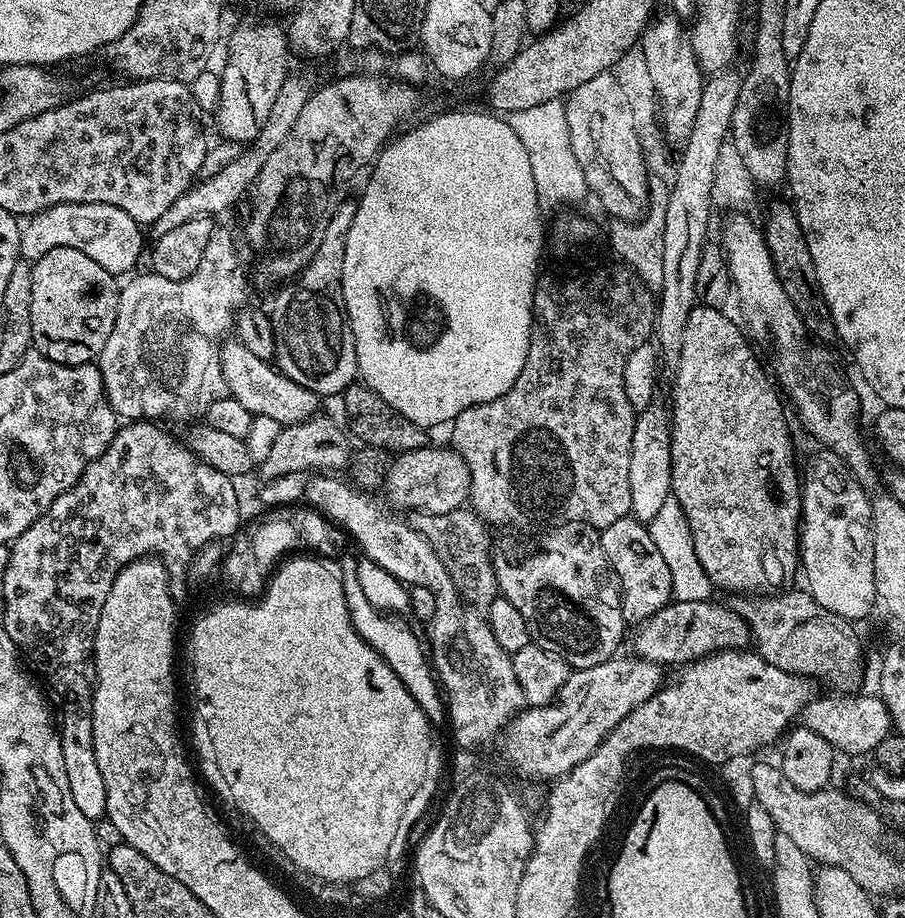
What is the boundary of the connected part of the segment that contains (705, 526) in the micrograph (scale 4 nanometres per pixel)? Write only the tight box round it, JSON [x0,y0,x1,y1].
[670,306,802,594]

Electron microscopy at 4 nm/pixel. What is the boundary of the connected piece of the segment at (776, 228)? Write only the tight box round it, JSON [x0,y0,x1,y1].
[762,199,838,345]

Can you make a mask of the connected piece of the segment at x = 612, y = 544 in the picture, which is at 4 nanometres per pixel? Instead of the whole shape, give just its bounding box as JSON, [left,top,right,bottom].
[602,515,673,625]

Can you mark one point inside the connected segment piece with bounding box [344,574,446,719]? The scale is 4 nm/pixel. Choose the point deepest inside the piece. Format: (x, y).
(392, 639)

